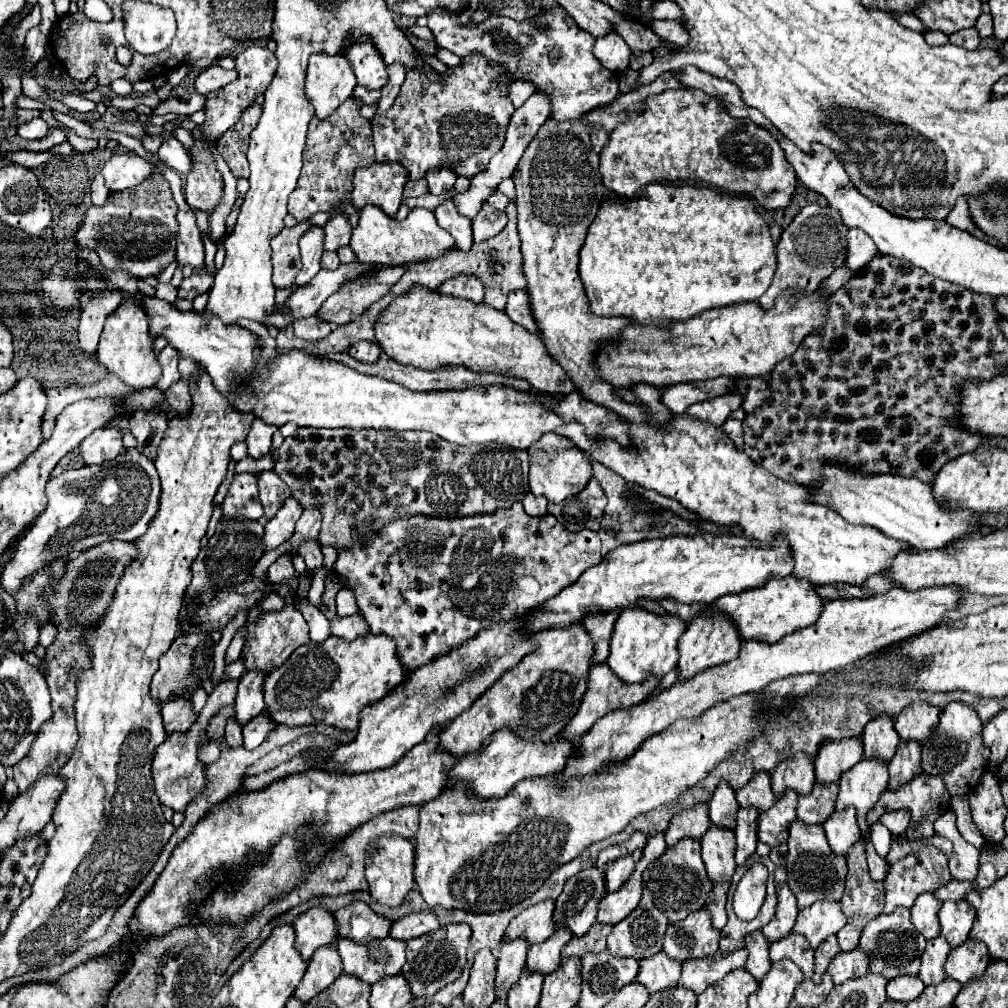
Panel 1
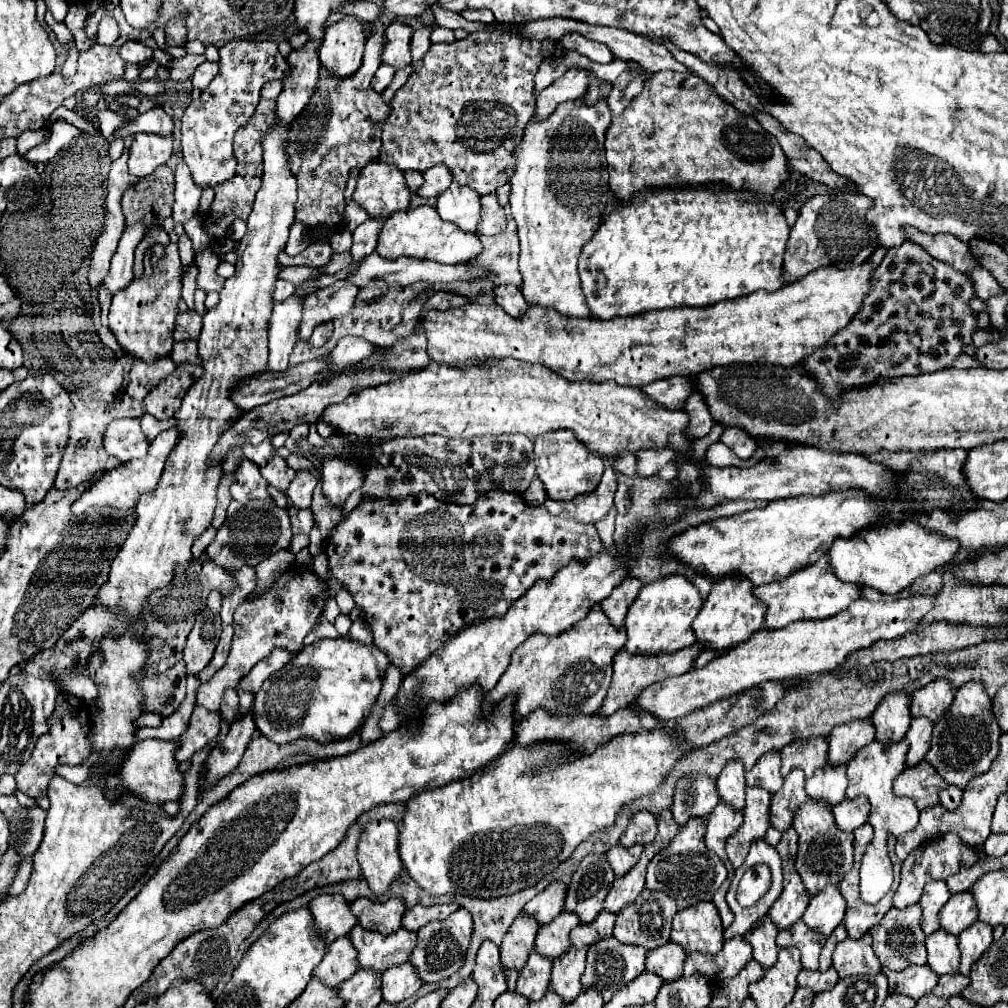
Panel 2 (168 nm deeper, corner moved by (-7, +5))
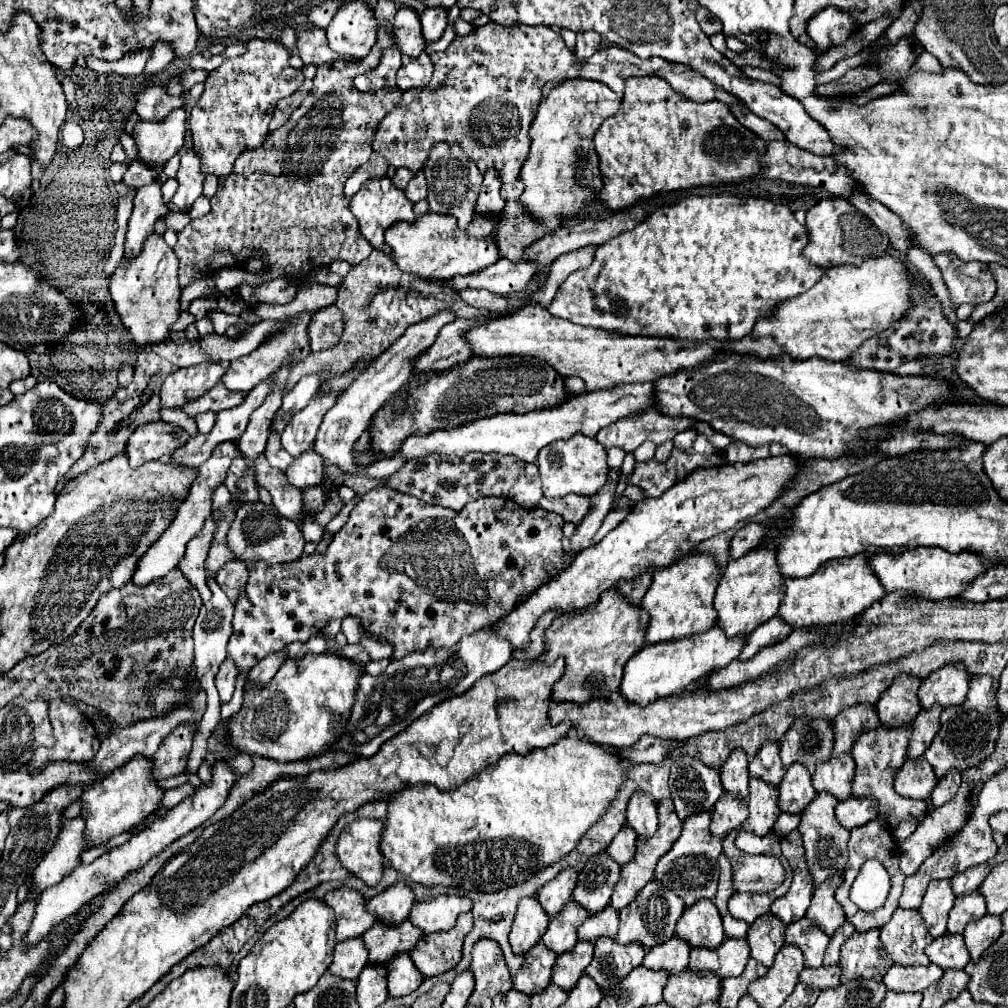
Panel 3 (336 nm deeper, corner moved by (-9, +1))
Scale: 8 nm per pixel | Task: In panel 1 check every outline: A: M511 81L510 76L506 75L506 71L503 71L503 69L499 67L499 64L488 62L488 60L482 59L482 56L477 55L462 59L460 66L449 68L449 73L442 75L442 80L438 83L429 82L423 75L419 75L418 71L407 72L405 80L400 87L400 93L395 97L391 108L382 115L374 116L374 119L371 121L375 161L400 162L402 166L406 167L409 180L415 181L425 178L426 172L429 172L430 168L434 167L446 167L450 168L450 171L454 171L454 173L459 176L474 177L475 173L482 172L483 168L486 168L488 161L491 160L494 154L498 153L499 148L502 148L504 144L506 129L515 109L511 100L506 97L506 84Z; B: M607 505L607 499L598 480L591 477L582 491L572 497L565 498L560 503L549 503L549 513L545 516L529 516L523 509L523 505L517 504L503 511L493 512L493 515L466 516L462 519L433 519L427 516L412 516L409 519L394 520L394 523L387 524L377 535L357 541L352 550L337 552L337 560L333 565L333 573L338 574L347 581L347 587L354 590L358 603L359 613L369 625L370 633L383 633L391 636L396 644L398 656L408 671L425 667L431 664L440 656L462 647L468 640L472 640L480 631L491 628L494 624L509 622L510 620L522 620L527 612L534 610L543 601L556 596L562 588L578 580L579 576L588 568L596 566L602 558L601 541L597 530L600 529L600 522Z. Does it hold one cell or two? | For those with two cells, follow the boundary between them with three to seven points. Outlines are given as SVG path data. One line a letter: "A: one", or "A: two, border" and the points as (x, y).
A: one
B: two, border (548, 513), (567, 530), (579, 531), (587, 528), (596, 532)

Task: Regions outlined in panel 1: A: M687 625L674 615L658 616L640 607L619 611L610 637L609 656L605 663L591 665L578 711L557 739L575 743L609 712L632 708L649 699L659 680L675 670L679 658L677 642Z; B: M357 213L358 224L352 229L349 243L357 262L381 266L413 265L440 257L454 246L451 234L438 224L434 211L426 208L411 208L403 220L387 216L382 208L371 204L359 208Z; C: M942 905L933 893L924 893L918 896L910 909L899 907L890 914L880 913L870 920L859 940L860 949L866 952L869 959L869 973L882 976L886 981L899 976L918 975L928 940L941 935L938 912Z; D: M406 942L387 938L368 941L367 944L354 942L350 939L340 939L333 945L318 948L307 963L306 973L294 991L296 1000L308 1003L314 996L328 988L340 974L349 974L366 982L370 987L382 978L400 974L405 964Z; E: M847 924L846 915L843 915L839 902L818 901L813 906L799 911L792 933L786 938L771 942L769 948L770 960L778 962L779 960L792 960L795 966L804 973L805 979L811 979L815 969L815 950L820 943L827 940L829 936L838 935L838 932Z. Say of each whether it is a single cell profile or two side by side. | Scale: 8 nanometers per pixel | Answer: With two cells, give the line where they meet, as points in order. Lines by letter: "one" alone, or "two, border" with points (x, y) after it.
A: two, border (606, 663), (610, 671), (627, 684), (646, 682), (651, 678), (659, 679)
B: one
C: two, border (910, 909), (911, 923), (927, 940)
D: two, border (334, 944), (340, 958), (343, 972)
E: two, border (792, 932), (799, 933), (814, 951)

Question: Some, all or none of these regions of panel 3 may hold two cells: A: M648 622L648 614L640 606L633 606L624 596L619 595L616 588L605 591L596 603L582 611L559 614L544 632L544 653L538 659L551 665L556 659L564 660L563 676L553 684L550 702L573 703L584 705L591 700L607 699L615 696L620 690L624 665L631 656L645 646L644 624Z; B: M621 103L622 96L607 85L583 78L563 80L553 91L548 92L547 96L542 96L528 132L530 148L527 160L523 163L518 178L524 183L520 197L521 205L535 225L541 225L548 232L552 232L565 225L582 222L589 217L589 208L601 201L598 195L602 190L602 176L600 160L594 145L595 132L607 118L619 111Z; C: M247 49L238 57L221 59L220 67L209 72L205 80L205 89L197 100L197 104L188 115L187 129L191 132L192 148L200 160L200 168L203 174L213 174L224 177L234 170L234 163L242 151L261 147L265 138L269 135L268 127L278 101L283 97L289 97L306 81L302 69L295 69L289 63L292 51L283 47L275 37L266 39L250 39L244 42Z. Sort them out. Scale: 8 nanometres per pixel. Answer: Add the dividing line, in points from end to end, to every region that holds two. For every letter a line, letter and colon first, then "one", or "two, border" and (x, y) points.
A: one
B: one
C: one

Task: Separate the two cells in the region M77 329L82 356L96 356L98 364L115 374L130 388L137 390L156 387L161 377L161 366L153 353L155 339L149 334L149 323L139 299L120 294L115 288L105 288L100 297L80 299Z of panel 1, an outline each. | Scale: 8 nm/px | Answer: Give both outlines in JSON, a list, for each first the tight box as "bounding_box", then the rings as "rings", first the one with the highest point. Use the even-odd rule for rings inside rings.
[{"bounding_box":[77,288,124,356],"rings":[[[105,288],[100,297],[89,298],[82,296],[80,299],[80,317],[77,329],[79,347],[84,354],[82,356],[95,355],[103,326],[108,316],[120,306],[124,294],[120,294],[115,288]]]},{"bounding_box":[95,297,161,390],"rings":[[[124,297],[104,323],[95,356],[100,366],[118,376],[126,386],[137,390],[153,388],[161,377],[161,366],[153,353],[154,341],[150,337],[149,323],[139,299]]]}]

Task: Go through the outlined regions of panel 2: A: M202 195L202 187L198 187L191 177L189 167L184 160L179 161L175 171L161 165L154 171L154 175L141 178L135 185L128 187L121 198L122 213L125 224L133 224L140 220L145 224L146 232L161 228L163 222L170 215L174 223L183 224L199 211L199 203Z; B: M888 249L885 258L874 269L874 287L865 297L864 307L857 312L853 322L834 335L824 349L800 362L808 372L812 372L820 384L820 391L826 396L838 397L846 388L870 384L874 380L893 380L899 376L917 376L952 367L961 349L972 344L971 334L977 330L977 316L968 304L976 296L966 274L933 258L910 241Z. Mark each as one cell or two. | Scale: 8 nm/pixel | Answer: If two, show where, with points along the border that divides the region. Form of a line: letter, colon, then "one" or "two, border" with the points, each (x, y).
A: two, border (174, 171), (172, 193), (172, 214)
B: one

